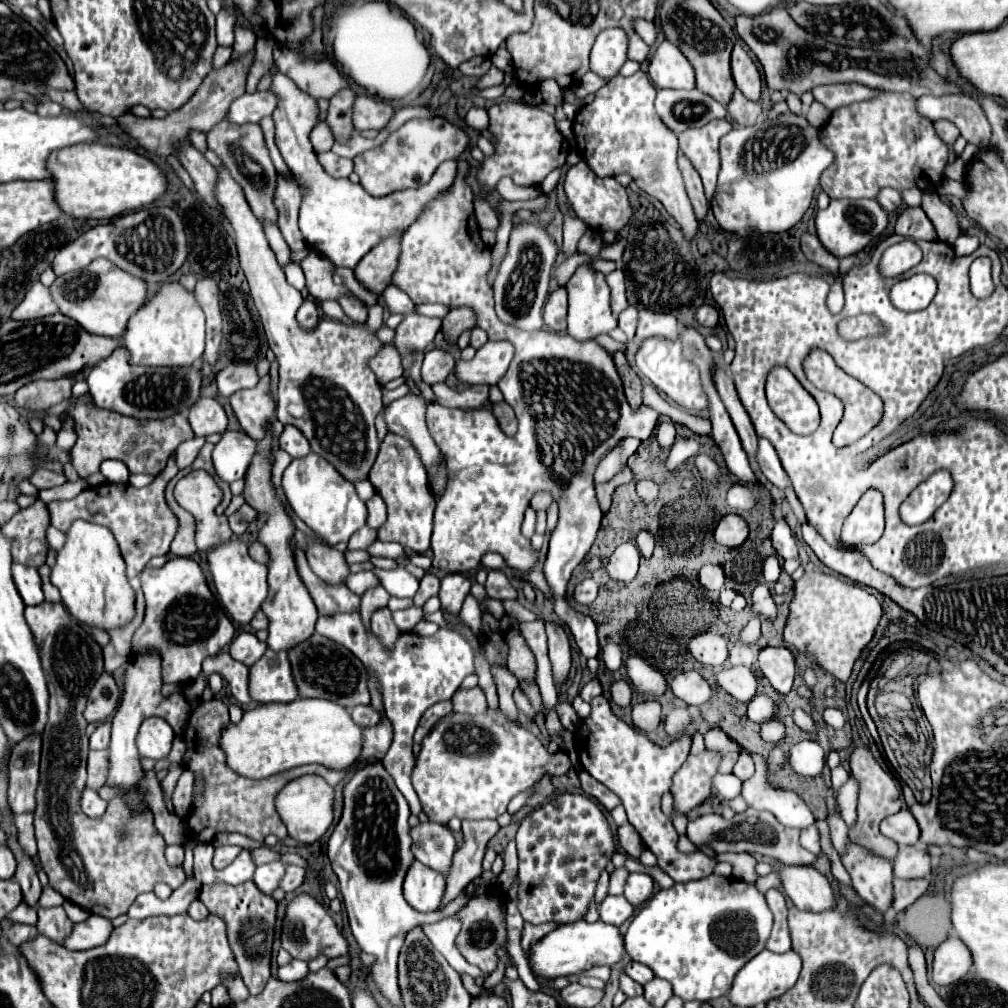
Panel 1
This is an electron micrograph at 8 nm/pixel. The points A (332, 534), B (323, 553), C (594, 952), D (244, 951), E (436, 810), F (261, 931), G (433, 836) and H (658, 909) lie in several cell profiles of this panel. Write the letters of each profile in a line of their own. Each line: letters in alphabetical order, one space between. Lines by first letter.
A
B
C
D F
E
G
H

